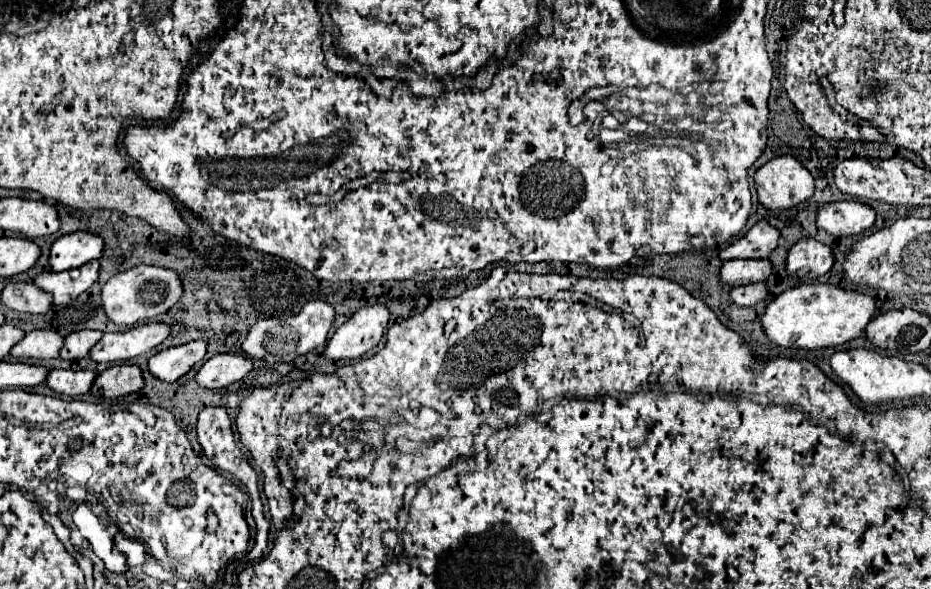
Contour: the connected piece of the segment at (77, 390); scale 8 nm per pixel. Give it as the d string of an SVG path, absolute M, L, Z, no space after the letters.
M52 369L46 377L46 385L60 393L60 395L70 395L70 397L78 397L90 391L92 381L94 381L96 373L94 371L64 371L64 369Z

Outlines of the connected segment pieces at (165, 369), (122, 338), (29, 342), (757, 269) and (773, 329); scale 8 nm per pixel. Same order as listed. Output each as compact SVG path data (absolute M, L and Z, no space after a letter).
M190 341L180 347L170 347L164 349L156 355L150 357L148 361L148 371L160 379L160 381L176 381L178 377L186 375L192 365L202 361L206 355L206 343L204 341Z
M146 323L128 331L104 333L96 347L90 349L88 357L96 363L128 361L142 353L148 353L168 337L170 329L164 323Z
M32 331L10 349L10 355L14 359L56 359L62 343L56 331Z
M734 259L734 261L722 261L718 277L724 285L738 287L766 281L770 273L772 263L768 259Z
M802 283L774 297L764 315L762 329L778 347L820 349L838 347L860 337L874 315L874 299L860 291L846 291L828 283Z

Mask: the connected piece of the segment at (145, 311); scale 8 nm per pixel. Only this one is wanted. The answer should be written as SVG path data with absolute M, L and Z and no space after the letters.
M138 265L110 277L102 287L100 299L104 313L112 323L122 327L134 327L136 323L164 315L180 299L180 295L182 295L182 283L176 271L152 265Z

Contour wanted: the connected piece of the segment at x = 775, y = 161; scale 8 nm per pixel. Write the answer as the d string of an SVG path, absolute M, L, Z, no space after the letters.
M792 155L772 157L764 163L754 175L754 185L758 201L772 211L796 207L814 193L814 177Z

